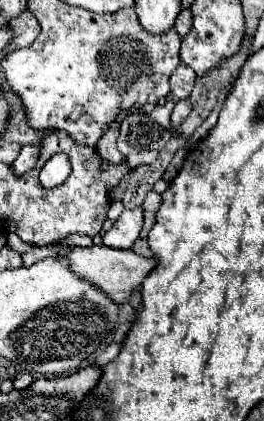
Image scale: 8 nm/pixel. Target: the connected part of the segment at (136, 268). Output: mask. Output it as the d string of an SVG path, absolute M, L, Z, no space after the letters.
M76 246L72 248L70 254L62 256L68 262L68 268L74 276L90 282L92 286L96 286L98 290L102 290L108 298L112 298L112 302L124 302L128 300L132 288L140 290L142 280L146 278L146 274L156 266L154 258L144 258L134 254L132 250L114 250L114 248L106 248L106 246Z

